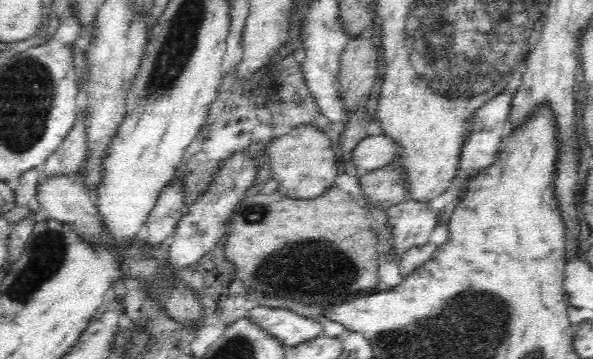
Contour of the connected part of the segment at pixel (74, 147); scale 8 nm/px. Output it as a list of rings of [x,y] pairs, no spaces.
[[[78,104],[76,121],[67,133],[61,148],[49,156],[44,162],[46,176],[53,174],[75,175],[80,170],[88,155],[88,127],[90,108],[88,104]]]

